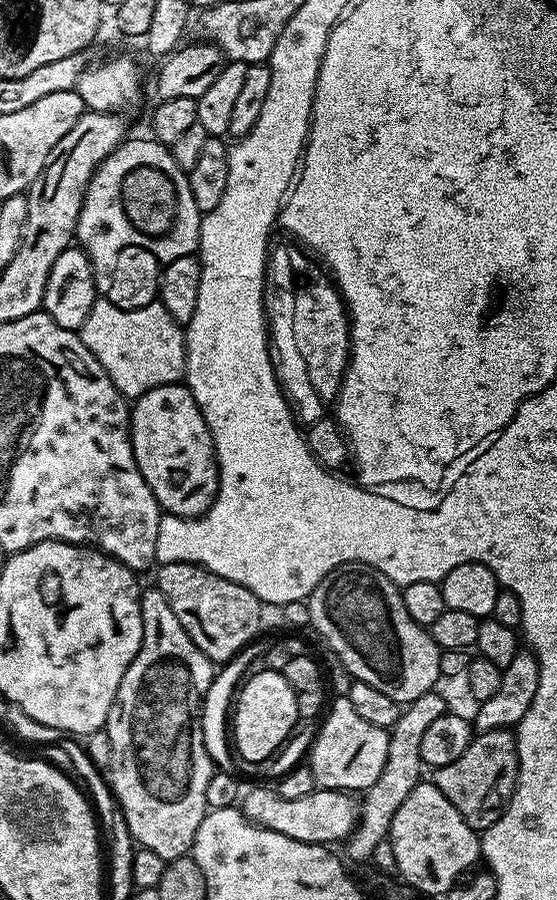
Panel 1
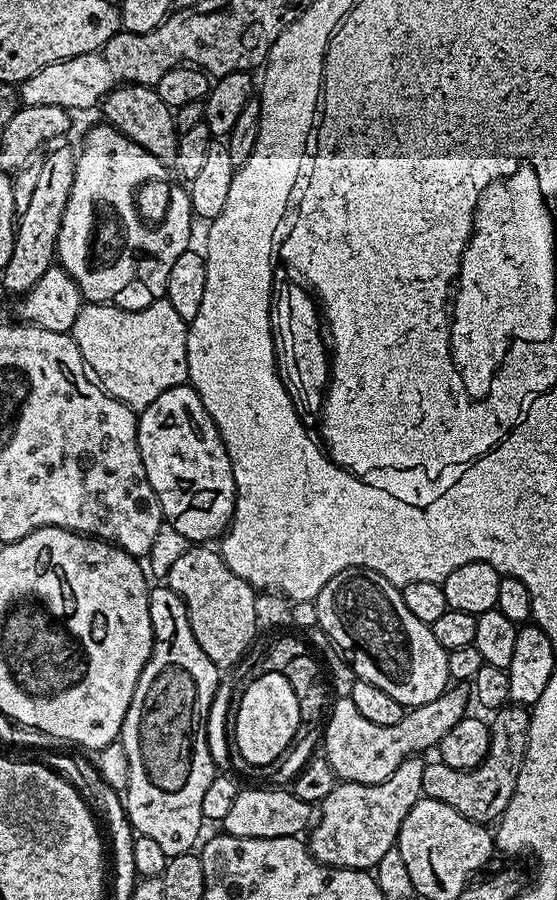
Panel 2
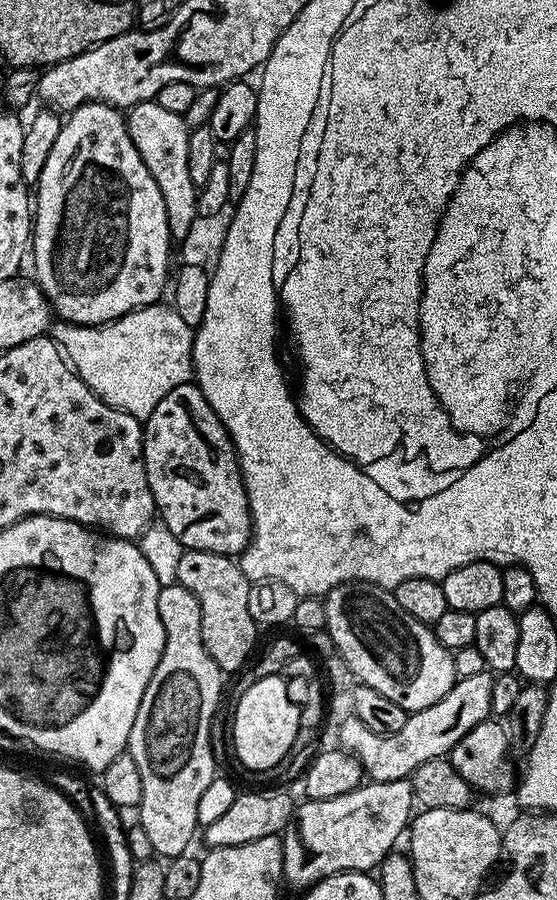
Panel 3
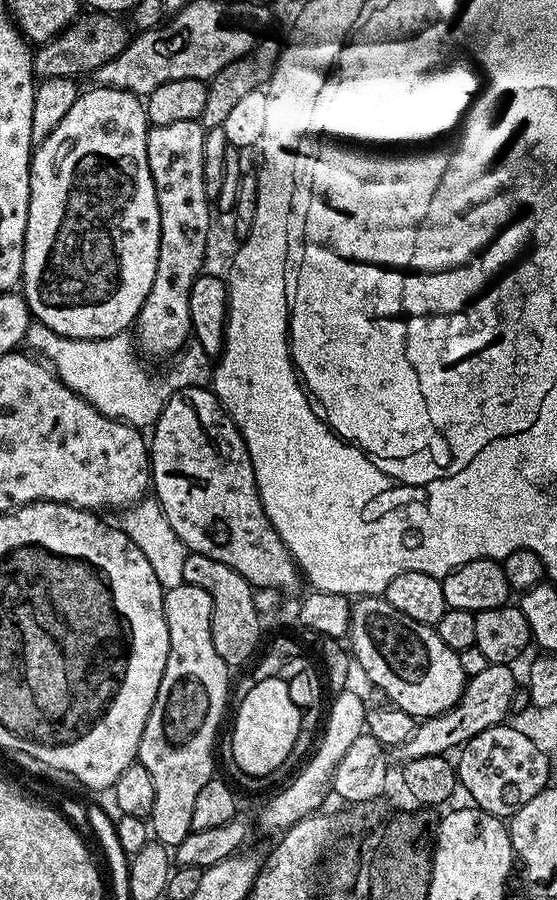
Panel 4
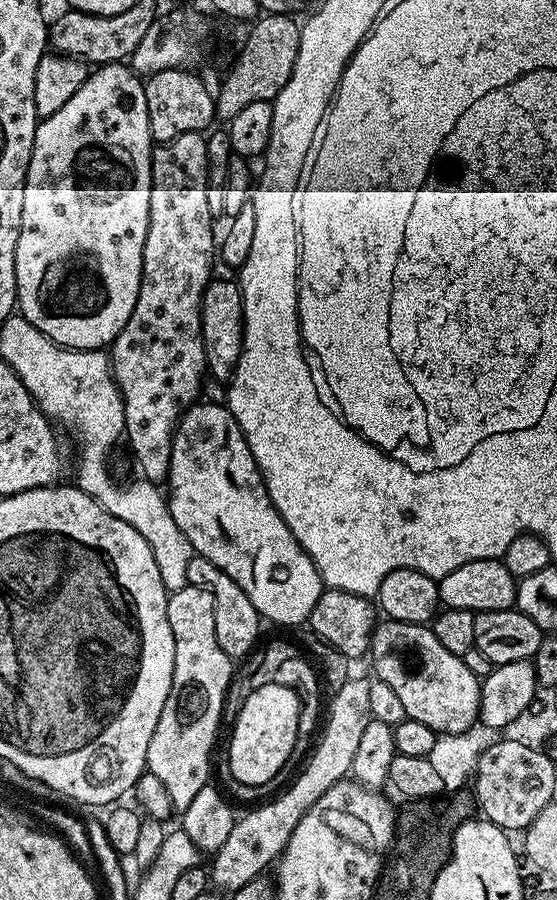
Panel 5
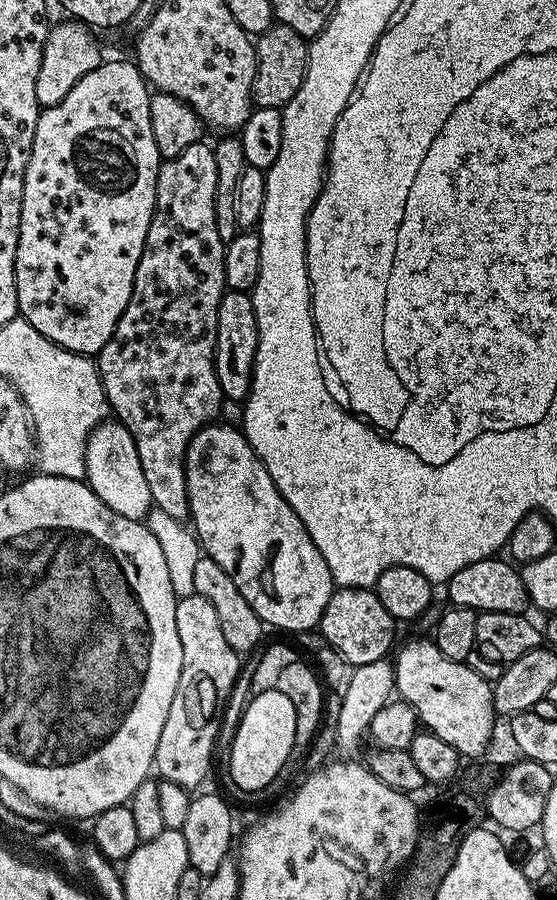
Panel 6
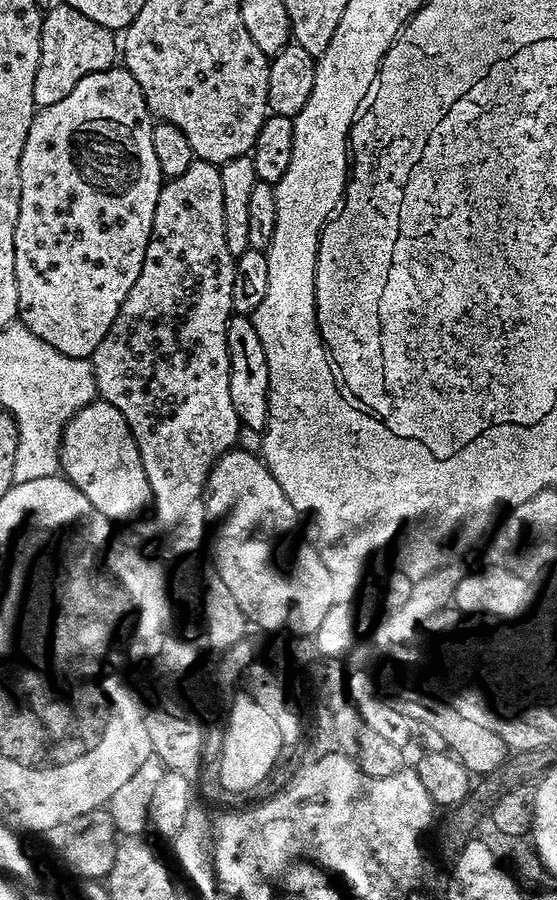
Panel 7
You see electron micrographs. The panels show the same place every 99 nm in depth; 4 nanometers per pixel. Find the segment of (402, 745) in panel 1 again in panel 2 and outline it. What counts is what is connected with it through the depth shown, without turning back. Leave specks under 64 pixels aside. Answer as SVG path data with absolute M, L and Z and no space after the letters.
M419 755L411 756L408 760L404 760L398 770L394 770L394 774L390 774L390 778L386 778L386 782L381 784L350 784L347 782L337 782L330 790L330 794L326 794L326 798L321 800L318 805L318 815L315 817L314 823L311 825L310 831L306 836L308 851L318 862L329 864L332 868L358 868L361 870L375 869L379 859L391 848L396 847L396 840L400 837L402 830L402 822L406 822L406 814L410 814L410 810L422 798L422 770L425 761Z

